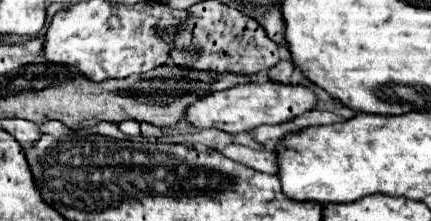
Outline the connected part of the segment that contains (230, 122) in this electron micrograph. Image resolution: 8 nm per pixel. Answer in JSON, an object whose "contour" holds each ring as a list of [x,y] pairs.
{"contour":[[[247,83],[247,85],[235,85],[227,91],[217,91],[205,95],[197,105],[189,105],[189,113],[185,113],[185,119],[197,127],[197,129],[219,129],[225,133],[241,133],[251,131],[259,125],[275,125],[283,121],[291,121],[297,115],[303,115],[315,107],[317,99],[315,95],[303,87],[303,85],[283,85],[283,83]]]}

